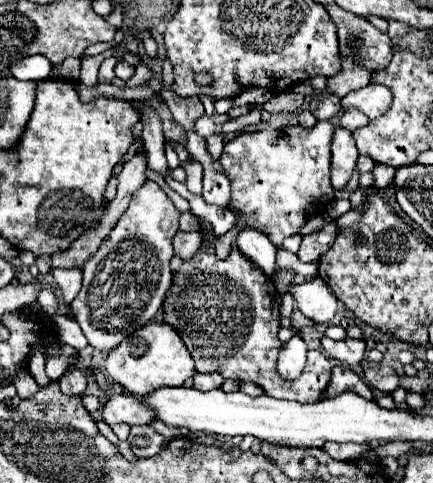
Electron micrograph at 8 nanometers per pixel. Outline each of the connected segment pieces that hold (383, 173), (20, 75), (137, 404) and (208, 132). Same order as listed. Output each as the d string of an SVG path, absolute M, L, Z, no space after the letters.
M382 164L376 166L372 172L374 172L374 178L376 178L376 182L374 182L376 188L386 188L394 180L394 176L396 176L396 168L382 166Z
M36 54L14 62L10 66L10 72L16 80L46 80L52 74L52 64L48 58Z
M120 394L108 398L102 418L106 424L114 426L120 422L126 422L130 426L136 424L150 424L156 420L156 412L150 406L144 406L140 400L132 398L130 394Z
M200 116L200 118L196 120L194 130L196 130L202 138L212 136L212 134L214 134L214 122L212 122L212 118L210 118L210 116Z

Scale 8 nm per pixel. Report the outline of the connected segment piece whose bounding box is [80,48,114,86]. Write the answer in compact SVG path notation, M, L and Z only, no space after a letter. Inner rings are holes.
M114 48L102 52L102 54L96 54L96 56L86 56L82 58L82 74L80 74L80 82L86 84L86 86L94 86L98 82L98 68L100 64L110 58L114 54Z

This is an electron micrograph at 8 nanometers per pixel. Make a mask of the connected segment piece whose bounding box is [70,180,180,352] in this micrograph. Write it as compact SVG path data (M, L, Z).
M146 180L132 196L116 228L84 264L82 290L70 308L90 346L96 350L114 350L126 336L124 328L140 328L160 310L168 284L172 282L172 238L180 230L178 220L180 212L166 192L156 182Z

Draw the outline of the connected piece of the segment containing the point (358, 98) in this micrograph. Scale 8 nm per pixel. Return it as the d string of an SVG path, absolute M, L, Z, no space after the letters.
M368 84L342 98L342 108L358 108L368 118L380 118L392 104L392 92L382 84Z

